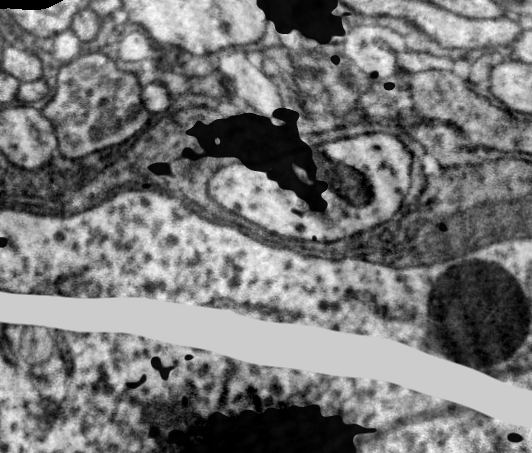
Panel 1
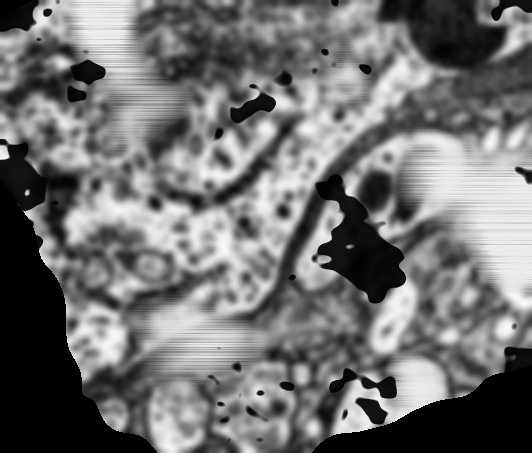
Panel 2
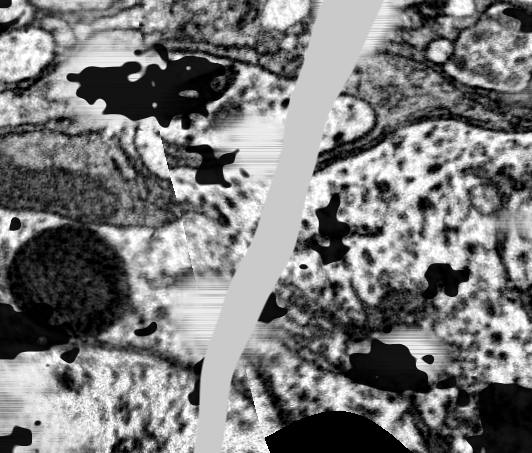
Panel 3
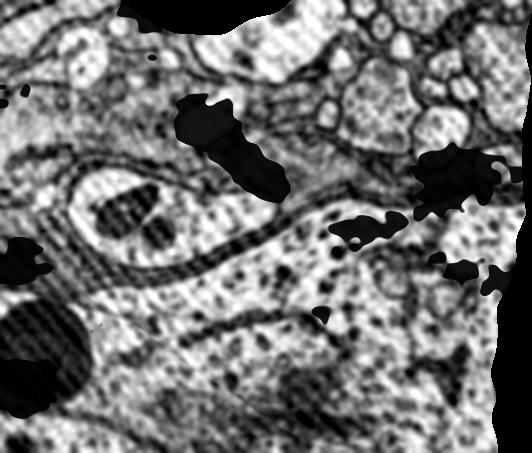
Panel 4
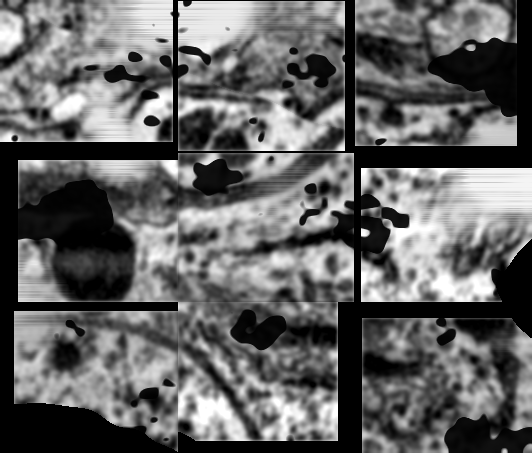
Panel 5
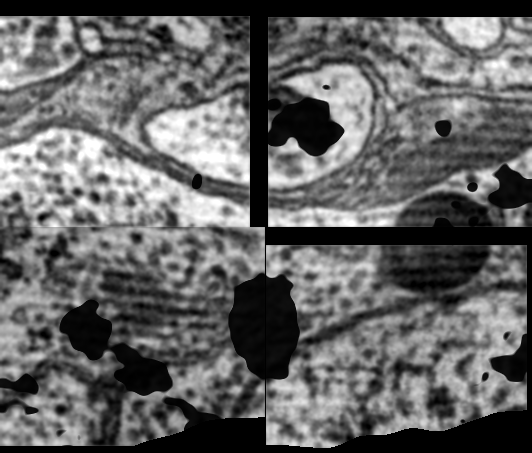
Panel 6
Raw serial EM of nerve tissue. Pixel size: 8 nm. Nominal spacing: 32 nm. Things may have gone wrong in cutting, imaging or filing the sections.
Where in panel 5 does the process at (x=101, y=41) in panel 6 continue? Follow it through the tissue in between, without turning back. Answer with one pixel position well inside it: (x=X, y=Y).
(x=323, y=7)

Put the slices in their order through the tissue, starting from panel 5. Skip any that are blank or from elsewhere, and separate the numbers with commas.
5, 2, 4, 3, 1, 6

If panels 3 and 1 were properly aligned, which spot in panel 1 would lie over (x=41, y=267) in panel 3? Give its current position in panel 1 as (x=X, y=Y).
(x=493, y=298)

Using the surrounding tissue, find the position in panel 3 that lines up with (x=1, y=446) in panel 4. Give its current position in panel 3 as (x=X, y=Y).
(x=49, y=379)

